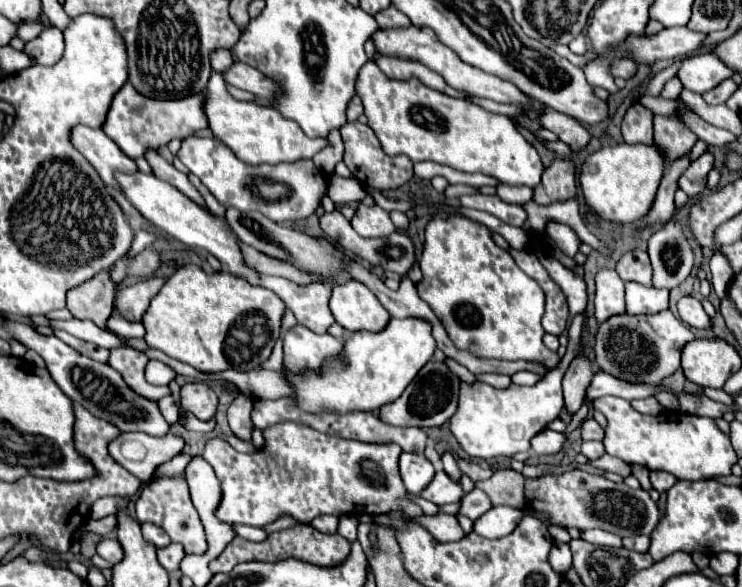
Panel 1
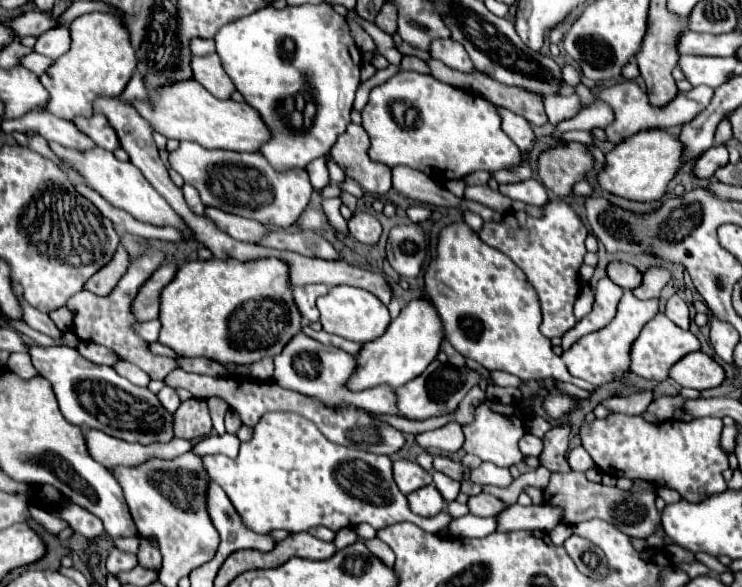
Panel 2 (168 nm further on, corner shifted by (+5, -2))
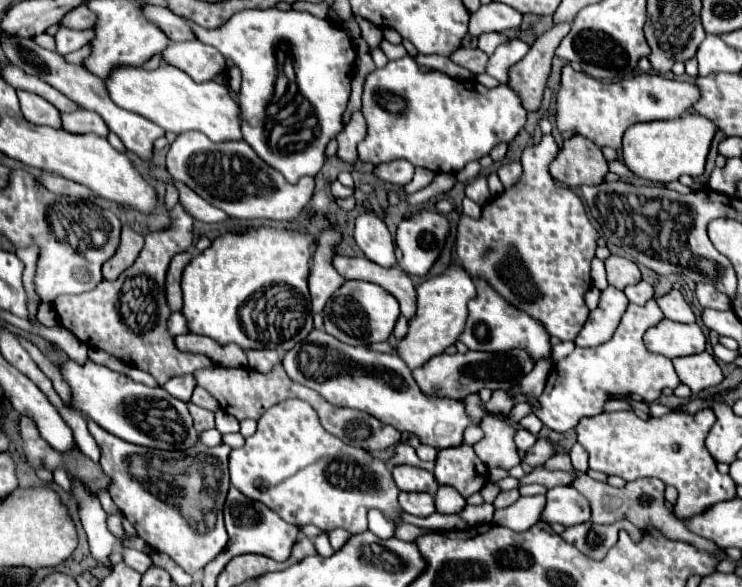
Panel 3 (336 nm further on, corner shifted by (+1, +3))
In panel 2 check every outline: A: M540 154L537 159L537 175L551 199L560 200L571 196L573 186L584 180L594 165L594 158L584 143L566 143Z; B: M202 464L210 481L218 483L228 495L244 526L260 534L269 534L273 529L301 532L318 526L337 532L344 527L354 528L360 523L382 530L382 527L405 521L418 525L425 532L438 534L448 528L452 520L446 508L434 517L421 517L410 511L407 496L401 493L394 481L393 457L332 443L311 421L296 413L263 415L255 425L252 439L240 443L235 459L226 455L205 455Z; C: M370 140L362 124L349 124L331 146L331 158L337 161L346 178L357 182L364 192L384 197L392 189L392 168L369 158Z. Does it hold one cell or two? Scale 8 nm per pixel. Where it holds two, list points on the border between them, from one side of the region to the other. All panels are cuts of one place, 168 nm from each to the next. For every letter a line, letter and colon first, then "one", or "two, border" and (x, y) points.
A: one
B: one
C: one

